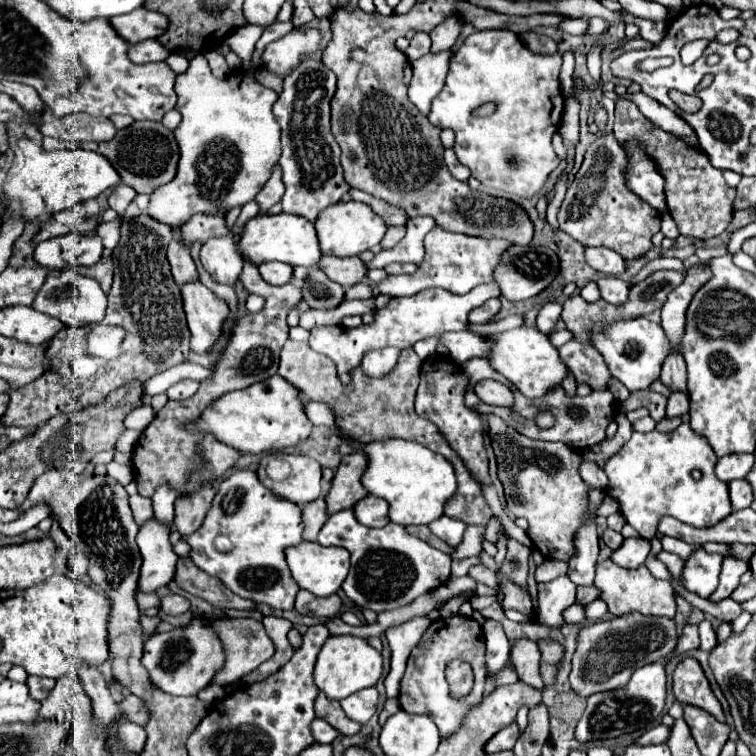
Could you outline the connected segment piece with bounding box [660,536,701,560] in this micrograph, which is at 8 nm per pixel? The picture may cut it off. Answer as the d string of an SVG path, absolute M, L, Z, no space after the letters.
M663 536L661 539L662 548L665 551L679 555L684 560L689 557L693 549L698 549L701 545L691 545L669 536Z

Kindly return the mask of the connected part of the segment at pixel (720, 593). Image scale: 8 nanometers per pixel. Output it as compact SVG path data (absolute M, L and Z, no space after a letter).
M725 557L723 561L723 571L721 571L721 581L719 581L719 587L713 591L713 595L709 597L709 601L717 603L721 599L727 599L735 587L739 585L739 577L743 571L747 571L749 565L745 561L739 561L735 557Z

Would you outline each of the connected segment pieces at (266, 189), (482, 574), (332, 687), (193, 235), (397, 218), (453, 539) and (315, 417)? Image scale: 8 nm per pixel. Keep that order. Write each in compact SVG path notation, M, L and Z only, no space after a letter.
M275 165L269 181L263 185L261 193L255 197L255 201L261 205L261 213L265 213L269 207L273 207L277 201L281 201L283 191L285 191L285 187L281 181L281 167Z
M475 565L469 569L469 577L473 577L477 583L485 583L489 587L497 587L497 575L489 571L485 565Z
M331 635L325 645L319 651L317 663L315 663L315 685L331 699L331 701L343 701L345 697L373 687L383 671L383 659L381 653L375 651L371 645L367 645L365 639L353 637L353 635Z
M193 215L183 227L181 227L181 243L191 249L195 241L205 243L211 237L223 237L227 235L225 219L219 215Z
M349 189L349 195L353 197L353 201L361 201L361 203L367 203L371 205L371 209L383 217L385 225L387 227L403 227L407 223L407 213L401 209L401 207L395 207L395 205L389 205L365 191L359 191L359 189Z
M447 515L439 517L437 521L431 521L429 523L429 529L433 535L437 535L439 539L443 539L445 543L449 543L451 547L459 545L459 541L463 539L463 533L465 533L465 523L463 521L457 521L457 519L451 519Z
M305 401L305 413L307 413L307 417L309 417L309 421L313 425L327 425L335 433L339 433L337 425L335 425L335 417L333 417L331 407L321 405L321 403L313 403L313 401Z

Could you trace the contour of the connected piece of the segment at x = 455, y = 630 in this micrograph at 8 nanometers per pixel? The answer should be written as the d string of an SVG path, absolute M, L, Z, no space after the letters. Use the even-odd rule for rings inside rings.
M453 615L453 617L439 617L433 621L423 639L415 645L415 649L409 655L407 661L407 671L401 679L401 695L399 703L401 709L407 713L417 713L417 715L429 715L433 717L435 725L441 731L441 705L475 705L481 701L485 683L487 683L487 663L485 663L485 635L481 625L465 615ZM453 659L463 659L467 661L473 671L475 671L475 685L465 697L453 697L449 693L449 683L445 677L445 667Z

